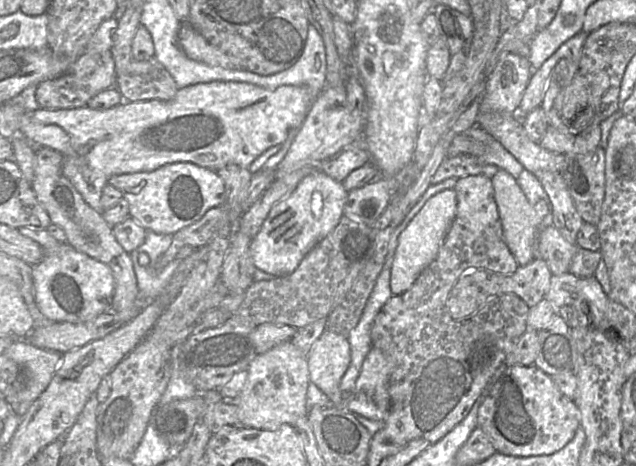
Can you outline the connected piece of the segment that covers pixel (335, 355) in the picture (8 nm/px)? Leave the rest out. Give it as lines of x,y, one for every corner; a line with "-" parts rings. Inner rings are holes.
327,328
311,347
307,360
310,382
325,393
331,403
340,404
343,398
340,382
351,362
350,345
346,336

